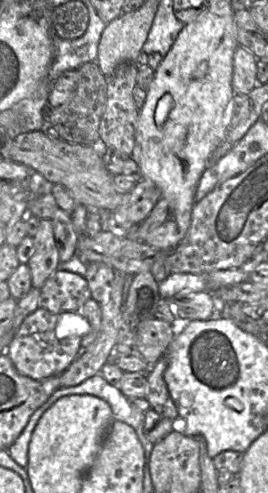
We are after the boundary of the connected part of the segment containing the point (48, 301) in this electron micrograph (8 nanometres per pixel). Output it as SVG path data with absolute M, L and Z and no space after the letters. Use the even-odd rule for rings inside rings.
M57 269L40 289L39 307L52 313L79 313L91 297L86 279L76 273Z

